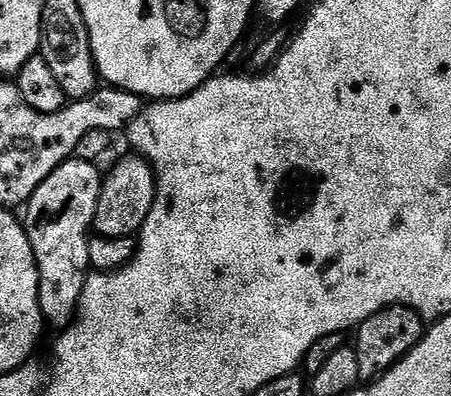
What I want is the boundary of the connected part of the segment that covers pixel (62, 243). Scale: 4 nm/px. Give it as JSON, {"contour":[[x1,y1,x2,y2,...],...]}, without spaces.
{"contour":[[67,160,62,166,58,166,58,170,54,170,54,174,50,174,50,178,46,178,46,182,42,182,42,186,38,186,38,190,34,190,23,209,25,212,24,216,22,215,22,223,36,255,40,275,40,315,46,321,47,327,49,324,50,327,56,328,55,330,63,330,72,323,76,307,80,305,82,290,90,275,88,242,98,216,102,187,102,172,96,168,99,167,90,160]]}

